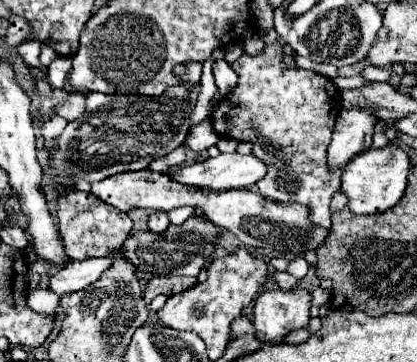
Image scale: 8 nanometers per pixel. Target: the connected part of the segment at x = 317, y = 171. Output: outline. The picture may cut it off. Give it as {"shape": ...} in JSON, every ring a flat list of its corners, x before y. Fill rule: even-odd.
{"shape":[[281,43,267,45,265,51,255,57,243,53,231,65,239,75,237,87,211,113,211,123,219,135,257,143,253,153,269,163,267,177,257,183,263,197,277,203,307,205,311,225,329,231,329,201,331,195,339,191,341,173,331,173,327,169,327,147,331,143,335,119,341,111,341,99,335,85,327,77,307,69,287,69,281,63,281,57],[261,145,279,145,281,161,269,151,263,151]]}

